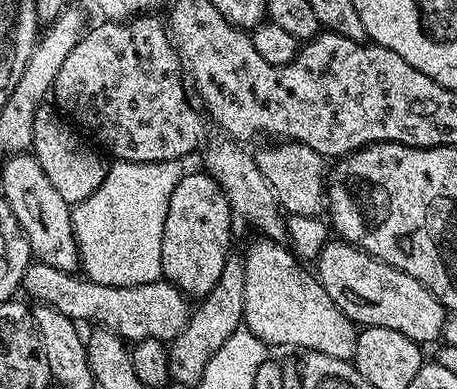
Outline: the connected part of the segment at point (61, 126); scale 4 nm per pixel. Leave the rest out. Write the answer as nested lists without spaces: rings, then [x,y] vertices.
[[[42,105],[37,111],[37,120],[33,126],[31,151],[37,156],[43,173],[47,173],[51,185],[55,185],[59,197],[63,197],[63,201],[67,201],[70,205],[76,205],[82,203],[87,197],[91,197],[91,193],[95,193],[95,189],[99,189],[99,185],[103,185],[107,163],[104,163],[80,139],[82,136],[52,106],[50,107]]]

